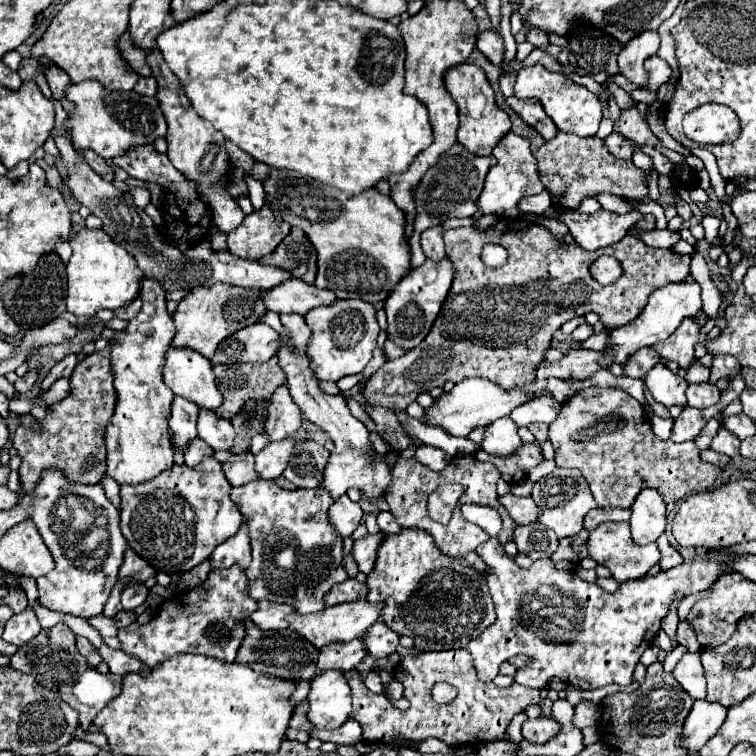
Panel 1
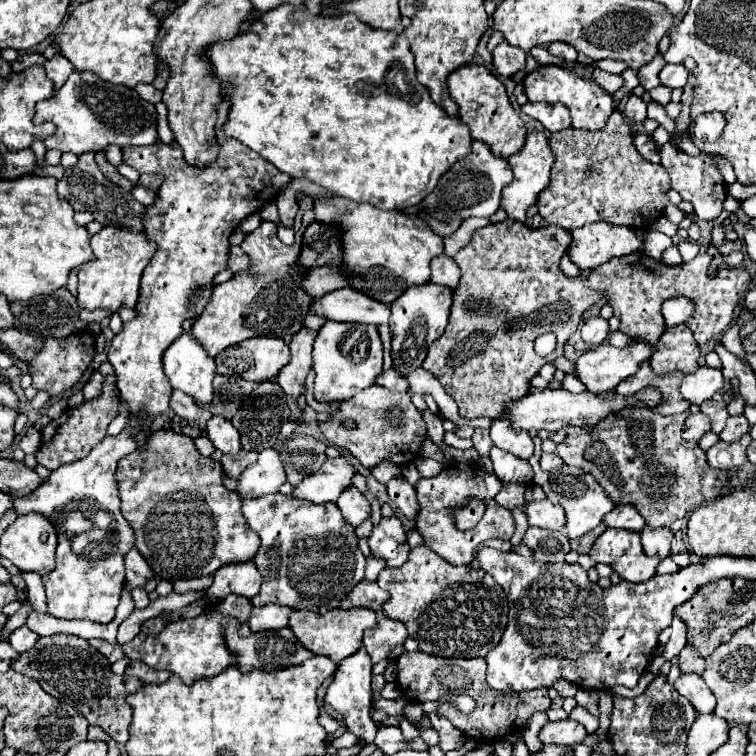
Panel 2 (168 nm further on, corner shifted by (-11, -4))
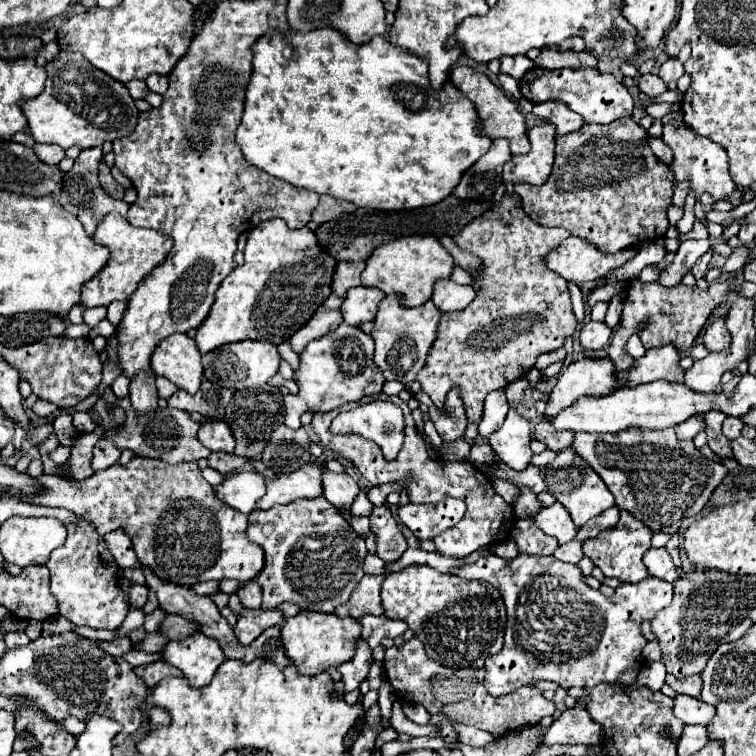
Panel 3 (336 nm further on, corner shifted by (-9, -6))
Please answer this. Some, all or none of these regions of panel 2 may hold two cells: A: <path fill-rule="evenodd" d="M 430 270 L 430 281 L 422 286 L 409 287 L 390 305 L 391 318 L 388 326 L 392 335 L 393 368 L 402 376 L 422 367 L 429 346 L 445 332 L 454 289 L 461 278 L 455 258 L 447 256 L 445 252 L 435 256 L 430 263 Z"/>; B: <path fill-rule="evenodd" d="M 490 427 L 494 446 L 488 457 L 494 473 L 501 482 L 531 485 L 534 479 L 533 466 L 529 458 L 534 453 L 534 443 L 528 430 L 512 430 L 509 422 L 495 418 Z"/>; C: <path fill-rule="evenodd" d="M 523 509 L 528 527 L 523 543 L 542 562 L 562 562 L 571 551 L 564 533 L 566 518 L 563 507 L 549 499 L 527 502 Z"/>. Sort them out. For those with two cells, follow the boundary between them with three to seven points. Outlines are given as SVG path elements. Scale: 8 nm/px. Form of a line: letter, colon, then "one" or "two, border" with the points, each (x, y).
A: two, border (430, 280), (439, 285), (449, 286), (453, 290)
B: two, border (494, 446), (511, 453), (527, 460)
C: two, border (530, 526), (556, 529), (563, 532)

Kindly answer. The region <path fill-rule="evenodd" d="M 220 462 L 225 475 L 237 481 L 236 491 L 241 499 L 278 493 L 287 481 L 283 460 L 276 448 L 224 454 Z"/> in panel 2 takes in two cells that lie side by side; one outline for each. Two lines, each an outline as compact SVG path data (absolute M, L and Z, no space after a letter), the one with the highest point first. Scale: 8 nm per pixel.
M267 448L259 452L257 462L251 464L240 475L236 491L240 498L259 498L263 495L278 493L287 481L283 460L276 448Z
M241 450L238 454L224 454L220 462L223 465L225 475L238 481L240 475L242 475L247 467L257 462L258 458L258 451Z

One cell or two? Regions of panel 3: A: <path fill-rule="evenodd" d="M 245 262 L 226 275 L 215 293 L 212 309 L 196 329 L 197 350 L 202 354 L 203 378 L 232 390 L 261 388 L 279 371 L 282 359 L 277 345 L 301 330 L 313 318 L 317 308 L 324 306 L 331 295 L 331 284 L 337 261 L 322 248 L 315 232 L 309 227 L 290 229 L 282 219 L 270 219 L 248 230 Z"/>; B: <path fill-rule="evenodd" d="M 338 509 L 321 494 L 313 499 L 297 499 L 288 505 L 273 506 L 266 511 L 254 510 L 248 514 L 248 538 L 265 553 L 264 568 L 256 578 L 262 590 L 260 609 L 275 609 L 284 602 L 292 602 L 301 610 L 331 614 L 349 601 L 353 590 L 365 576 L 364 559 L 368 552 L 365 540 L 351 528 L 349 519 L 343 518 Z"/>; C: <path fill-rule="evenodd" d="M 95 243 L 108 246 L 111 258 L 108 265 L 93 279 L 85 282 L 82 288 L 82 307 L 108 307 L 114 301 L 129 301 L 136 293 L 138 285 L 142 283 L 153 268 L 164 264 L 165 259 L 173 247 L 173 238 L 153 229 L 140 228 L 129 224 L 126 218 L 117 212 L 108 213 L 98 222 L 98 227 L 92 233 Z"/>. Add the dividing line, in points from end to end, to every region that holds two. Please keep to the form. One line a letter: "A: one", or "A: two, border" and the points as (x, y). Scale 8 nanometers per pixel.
A: two, border (276, 346), (268, 340), (245, 339), (221, 344), (202, 354)
B: one
C: one

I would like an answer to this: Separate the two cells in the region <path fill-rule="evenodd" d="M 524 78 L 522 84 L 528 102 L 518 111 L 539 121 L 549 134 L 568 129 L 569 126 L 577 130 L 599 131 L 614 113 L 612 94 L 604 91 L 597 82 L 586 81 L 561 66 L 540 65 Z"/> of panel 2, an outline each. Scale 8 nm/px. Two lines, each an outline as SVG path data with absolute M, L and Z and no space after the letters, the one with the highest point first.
M540 65L526 74L523 86L528 102L562 103L571 116L571 127L577 130L599 131L614 113L612 94L604 91L597 82L586 81L572 71L557 65Z
M527 102L518 111L521 115L528 115L539 121L549 134L568 129L571 125L569 111L562 103Z

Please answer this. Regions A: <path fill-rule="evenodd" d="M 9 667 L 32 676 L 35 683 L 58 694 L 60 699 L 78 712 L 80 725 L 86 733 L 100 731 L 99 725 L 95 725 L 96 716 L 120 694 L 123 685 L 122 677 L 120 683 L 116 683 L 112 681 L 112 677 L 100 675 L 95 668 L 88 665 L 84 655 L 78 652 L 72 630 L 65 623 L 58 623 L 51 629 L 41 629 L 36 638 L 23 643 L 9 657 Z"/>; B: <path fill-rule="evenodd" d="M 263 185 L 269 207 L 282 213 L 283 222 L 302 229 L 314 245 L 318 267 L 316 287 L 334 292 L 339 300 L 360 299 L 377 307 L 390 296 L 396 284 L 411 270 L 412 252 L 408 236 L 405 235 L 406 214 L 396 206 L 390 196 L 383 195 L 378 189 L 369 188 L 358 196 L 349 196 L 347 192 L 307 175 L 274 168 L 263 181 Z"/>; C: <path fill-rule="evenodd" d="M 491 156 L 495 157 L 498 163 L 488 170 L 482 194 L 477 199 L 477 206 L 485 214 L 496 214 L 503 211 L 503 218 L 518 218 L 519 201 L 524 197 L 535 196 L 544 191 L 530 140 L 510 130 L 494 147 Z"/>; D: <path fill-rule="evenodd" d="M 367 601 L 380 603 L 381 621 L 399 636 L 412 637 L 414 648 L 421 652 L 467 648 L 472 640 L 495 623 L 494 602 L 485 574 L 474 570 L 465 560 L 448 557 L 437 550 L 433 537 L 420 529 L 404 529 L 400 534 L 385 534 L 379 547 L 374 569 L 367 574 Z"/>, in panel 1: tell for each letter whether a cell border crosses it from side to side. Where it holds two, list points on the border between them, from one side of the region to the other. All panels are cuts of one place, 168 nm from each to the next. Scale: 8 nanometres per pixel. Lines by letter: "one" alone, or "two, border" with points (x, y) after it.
A: one
B: one
C: one
D: one

